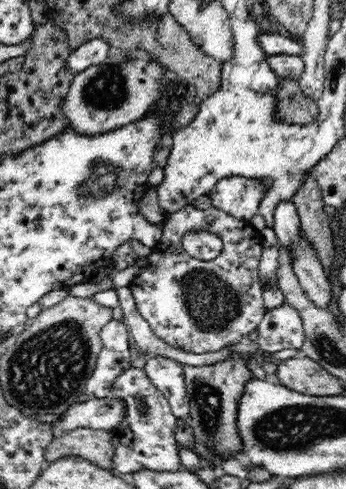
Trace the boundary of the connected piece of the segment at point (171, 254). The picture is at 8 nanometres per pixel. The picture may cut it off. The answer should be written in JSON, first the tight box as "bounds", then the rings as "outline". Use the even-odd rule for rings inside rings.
{"bounds":[129,205,266,353],"outline":[[[187,205],[173,214],[166,215],[160,225],[161,240],[152,248],[145,268],[129,283],[136,310],[148,322],[151,331],[167,345],[187,353],[216,353],[230,345],[241,343],[244,338],[257,331],[266,311],[263,289],[259,280],[259,263],[263,252],[263,235],[246,220],[236,220],[230,214],[210,206],[204,211]],[[199,229],[217,235],[223,241],[223,250],[216,259],[196,259],[181,247],[182,237],[190,230]]]}

